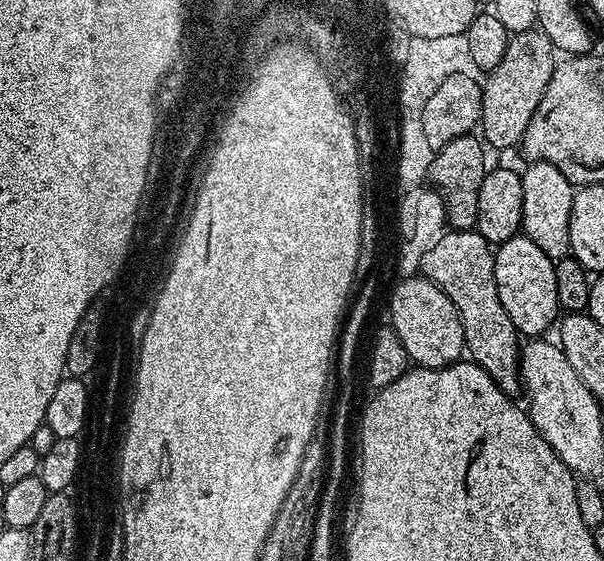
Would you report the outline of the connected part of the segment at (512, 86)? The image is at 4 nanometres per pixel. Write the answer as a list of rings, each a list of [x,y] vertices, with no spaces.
[[[541,29],[511,36],[503,60],[487,74],[482,85],[480,131],[491,148],[515,148],[521,142],[557,63],[554,46]]]

